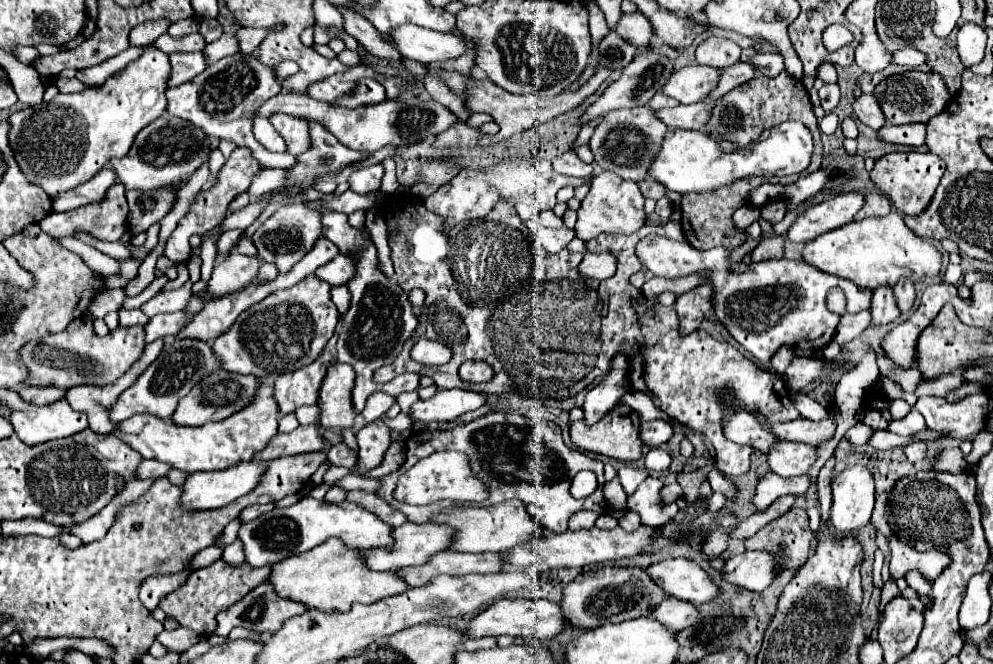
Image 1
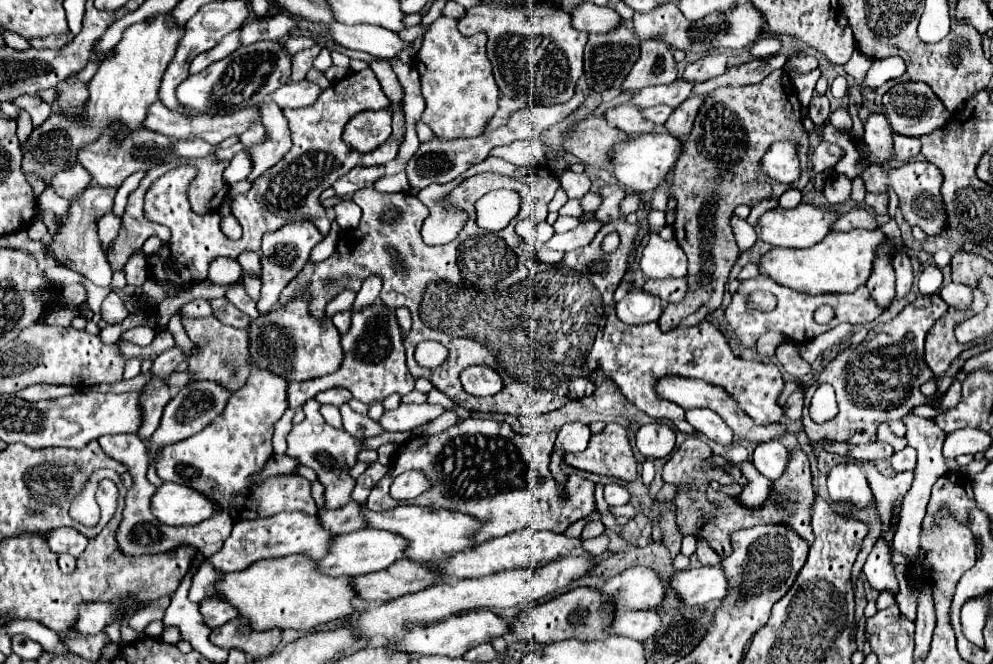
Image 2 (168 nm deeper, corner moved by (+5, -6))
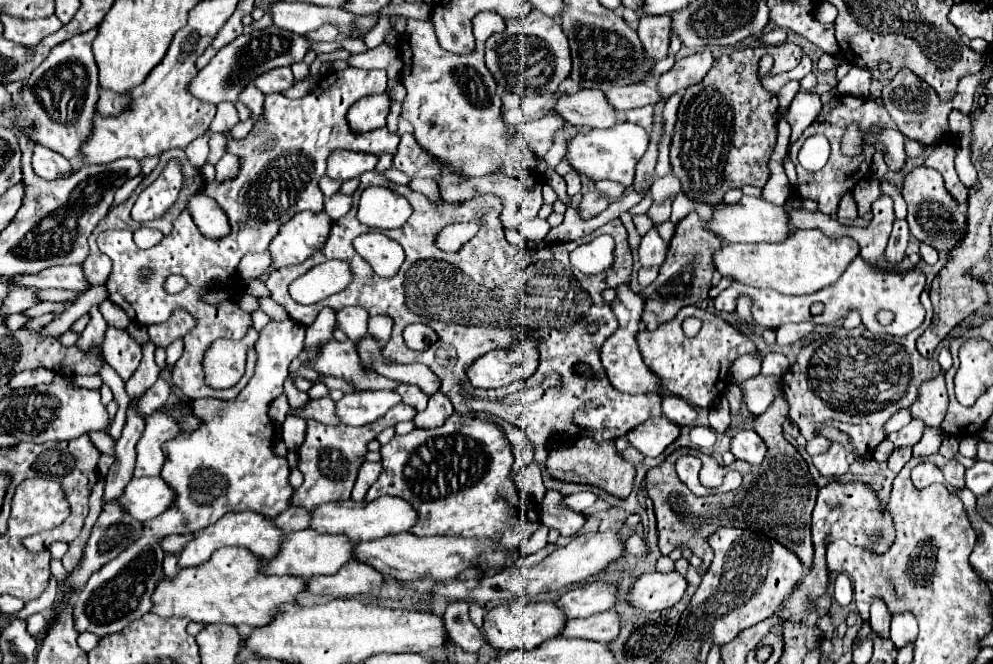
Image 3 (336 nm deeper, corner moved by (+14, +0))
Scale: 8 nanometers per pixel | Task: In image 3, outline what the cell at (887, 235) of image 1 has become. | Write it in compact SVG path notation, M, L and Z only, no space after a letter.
M806 229L792 233L782 243L758 243L758 245L732 245L724 243L712 255L714 269L722 277L746 283L758 289L774 289L784 295L806 295L814 293L826 283L834 283L840 271L858 255L858 243L850 237L830 239L818 229Z

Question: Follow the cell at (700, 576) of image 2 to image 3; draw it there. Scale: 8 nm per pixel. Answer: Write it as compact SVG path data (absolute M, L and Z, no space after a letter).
M646 573L628 591L628 603L644 613L672 607L686 591L686 579L680 573Z

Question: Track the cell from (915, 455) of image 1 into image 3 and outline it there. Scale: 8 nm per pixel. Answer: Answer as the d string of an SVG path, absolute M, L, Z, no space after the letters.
M912 447L894 449L894 453L892 453L890 459L888 459L888 467L890 467L894 473L900 473L902 467L910 461L910 457L912 457Z

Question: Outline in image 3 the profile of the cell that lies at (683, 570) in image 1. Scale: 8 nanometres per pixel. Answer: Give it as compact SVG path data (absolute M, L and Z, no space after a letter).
M600 581L582 585L578 589L566 591L560 599L556 599L556 607L560 607L566 619L590 617L614 607L614 591L614 585L606 585Z

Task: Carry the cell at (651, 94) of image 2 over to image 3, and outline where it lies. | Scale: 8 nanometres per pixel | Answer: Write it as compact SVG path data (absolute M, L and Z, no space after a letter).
M646 83L628 85L628 87L608 87L608 89L604 89L604 95L606 95L606 101L616 111L628 111L634 107L654 105L660 101L658 91Z

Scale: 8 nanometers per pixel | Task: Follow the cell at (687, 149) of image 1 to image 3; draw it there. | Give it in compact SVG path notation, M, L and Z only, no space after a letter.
M620 121L608 129L590 129L586 133L578 133L576 137L572 137L566 143L568 145L566 159L572 165L572 169L584 173L594 183L602 179L612 179L630 187L634 181L634 167L648 149L648 141L650 137L640 125Z

